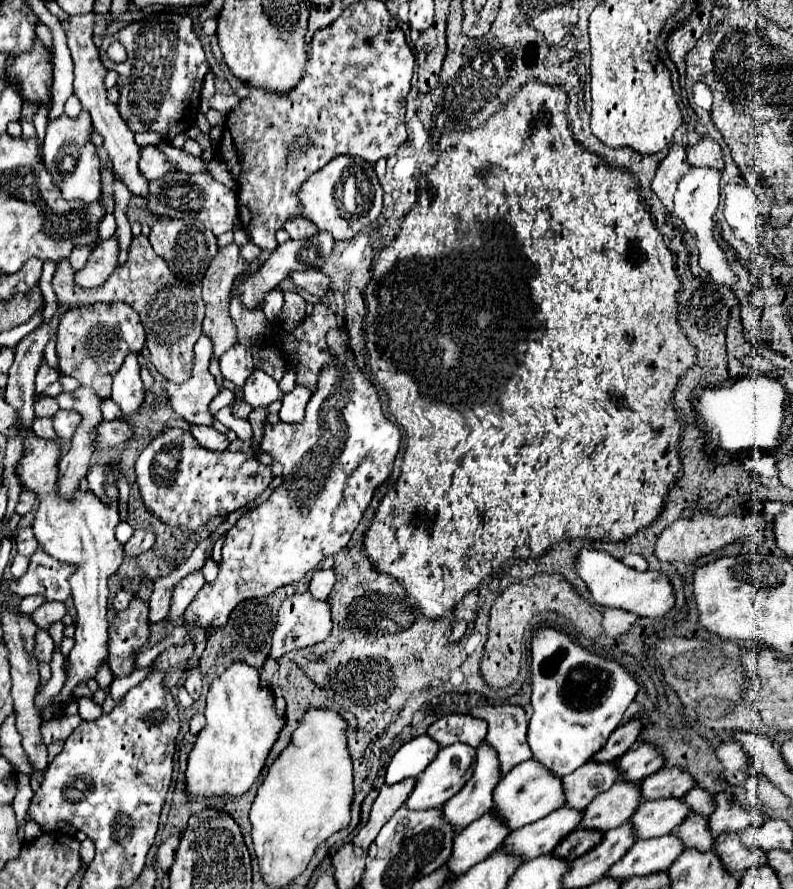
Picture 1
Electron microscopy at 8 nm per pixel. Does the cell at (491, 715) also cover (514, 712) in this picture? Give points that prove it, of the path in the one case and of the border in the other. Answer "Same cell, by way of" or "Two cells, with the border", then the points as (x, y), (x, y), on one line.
Same cell, by way of (494, 714)

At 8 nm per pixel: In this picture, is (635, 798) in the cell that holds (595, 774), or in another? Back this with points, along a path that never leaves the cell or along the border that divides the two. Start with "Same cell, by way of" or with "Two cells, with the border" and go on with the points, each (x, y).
Two cells, with the border (584, 811), (597, 795), (608, 791), (620, 780)

